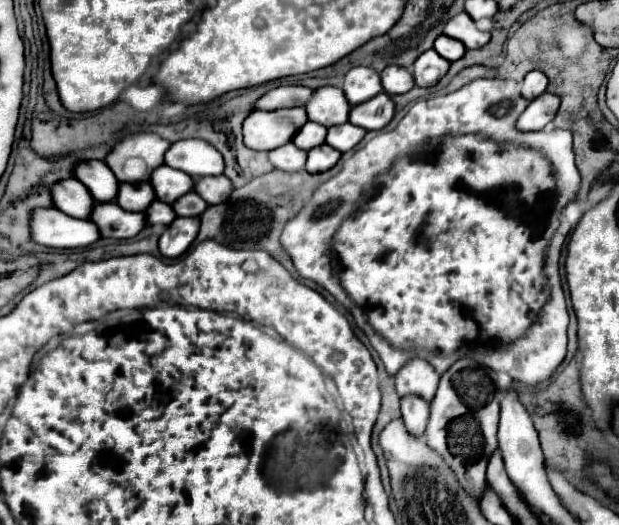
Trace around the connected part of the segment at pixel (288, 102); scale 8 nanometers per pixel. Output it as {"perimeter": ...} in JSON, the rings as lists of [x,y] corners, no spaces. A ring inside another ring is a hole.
{"perimeter":[[[279,86],[269,90],[255,108],[261,110],[279,110],[279,108],[293,108],[293,106],[305,106],[307,100],[313,96],[313,90],[307,86]]]}

